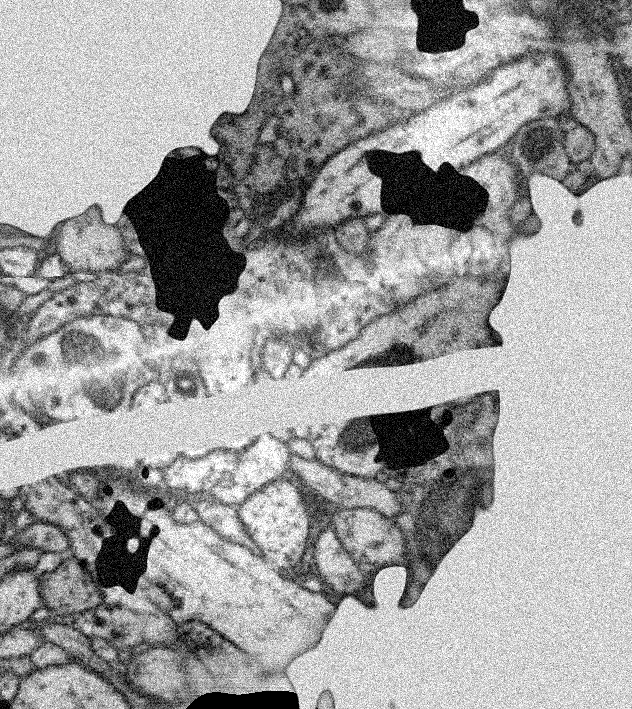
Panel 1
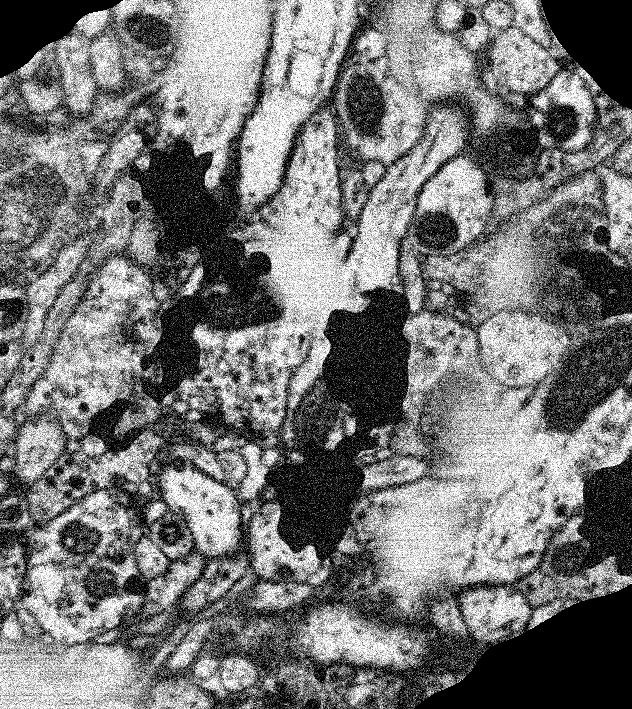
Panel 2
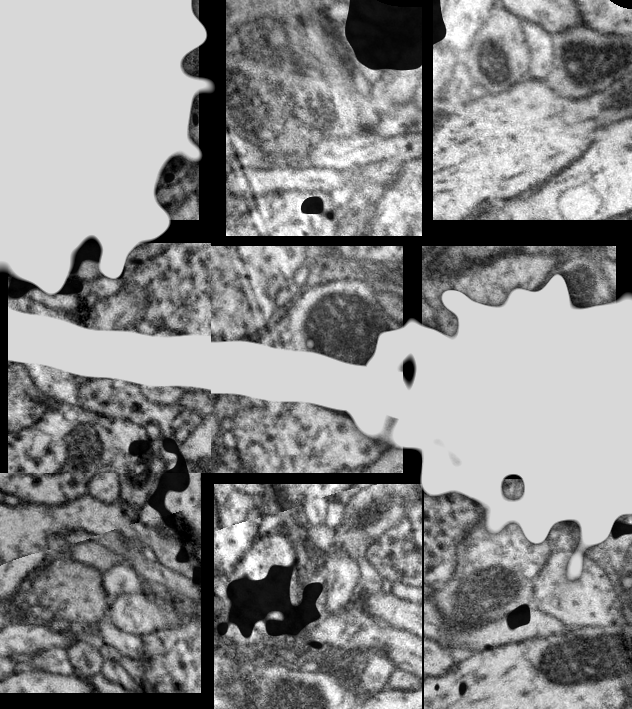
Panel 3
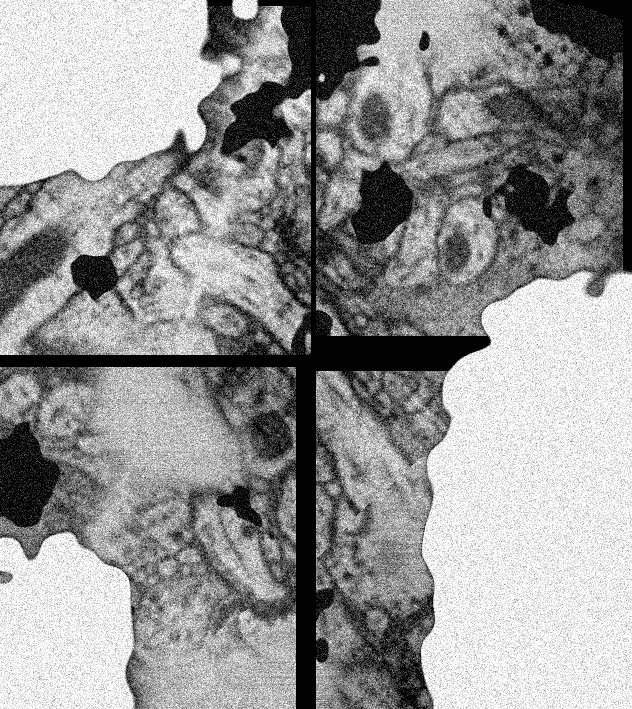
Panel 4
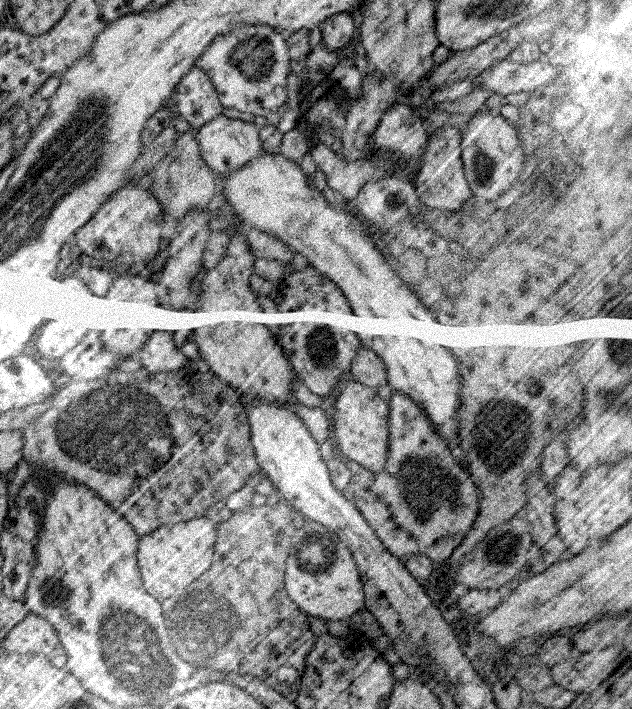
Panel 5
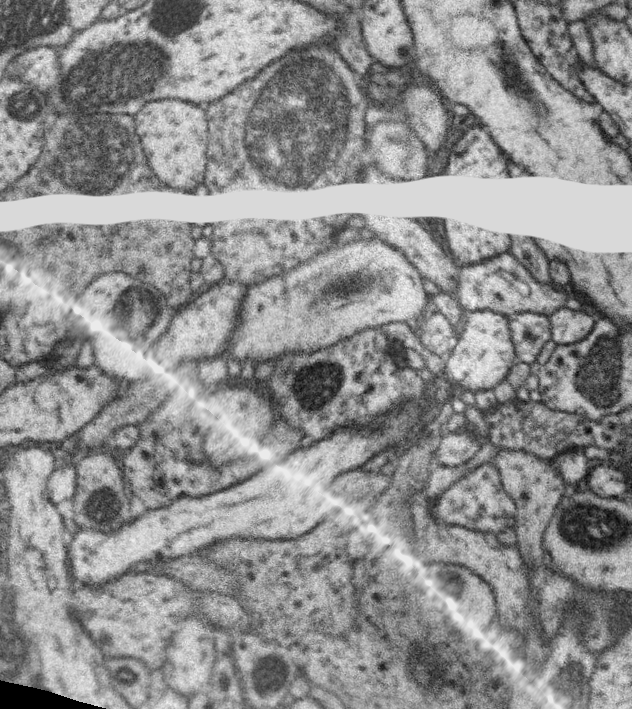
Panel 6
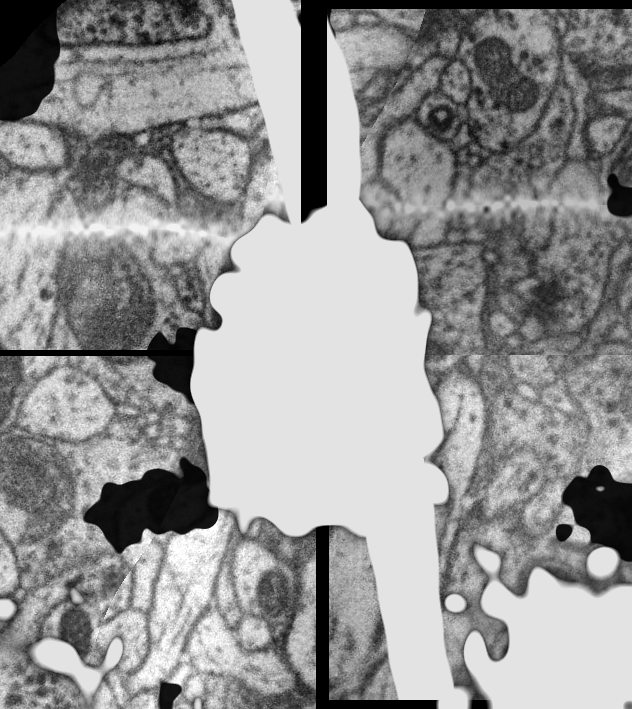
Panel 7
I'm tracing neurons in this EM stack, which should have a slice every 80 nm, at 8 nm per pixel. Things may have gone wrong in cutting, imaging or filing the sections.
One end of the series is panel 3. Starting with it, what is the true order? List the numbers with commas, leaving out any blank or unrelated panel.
3, 2, 7, 1, 6, 4, 5

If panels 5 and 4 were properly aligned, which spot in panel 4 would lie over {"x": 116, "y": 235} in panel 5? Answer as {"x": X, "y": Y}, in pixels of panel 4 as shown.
{"x": 81, "y": 332}

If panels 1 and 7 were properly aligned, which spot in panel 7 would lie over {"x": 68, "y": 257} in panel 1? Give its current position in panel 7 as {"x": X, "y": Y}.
{"x": 576, "y": 177}

